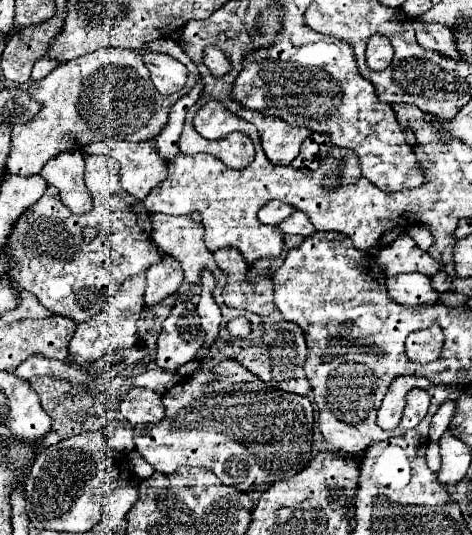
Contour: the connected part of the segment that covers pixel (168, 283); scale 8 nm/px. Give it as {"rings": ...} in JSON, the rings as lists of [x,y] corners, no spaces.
{"rings":[[[163,254],[163,262],[147,270],[145,304],[153,306],[153,304],[159,304],[163,298],[175,294],[183,284],[183,278],[185,274],[181,264],[171,254]]]}

